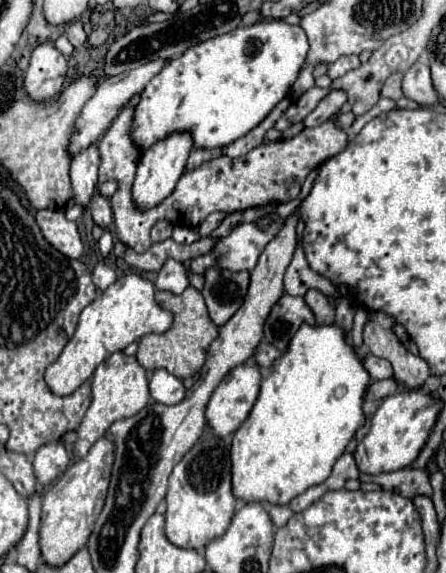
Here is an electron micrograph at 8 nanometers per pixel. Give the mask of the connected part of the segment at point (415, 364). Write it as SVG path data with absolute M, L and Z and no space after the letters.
M369 311L369 319L363 327L363 345L358 351L360 357L368 354L387 359L393 365L395 379L403 385L403 389L419 387L429 377L429 365L411 355L403 343L393 333L395 319L383 311Z

